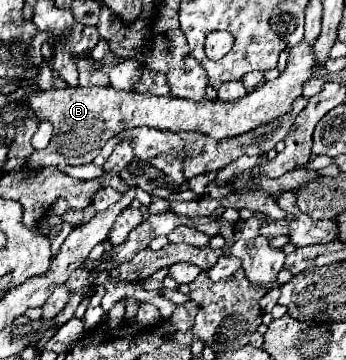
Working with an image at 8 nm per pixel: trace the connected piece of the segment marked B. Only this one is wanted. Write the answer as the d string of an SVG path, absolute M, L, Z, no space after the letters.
M299 43L289 49L289 61L285 71L273 79L265 81L261 87L253 89L237 101L191 101L179 99L173 95L155 97L141 95L135 91L117 91L113 87L67 87L67 89L49 89L49 91L31 91L25 99L33 107L39 119L53 123L53 137L43 151L35 151L27 165L35 169L59 167L59 165L87 165L107 143L109 137L123 129L131 127L155 127L167 131L197 131L213 139L225 139L233 135L247 133L259 125L275 121L277 117L291 111L291 103L301 95L303 83L311 77L315 69L313 47Z

